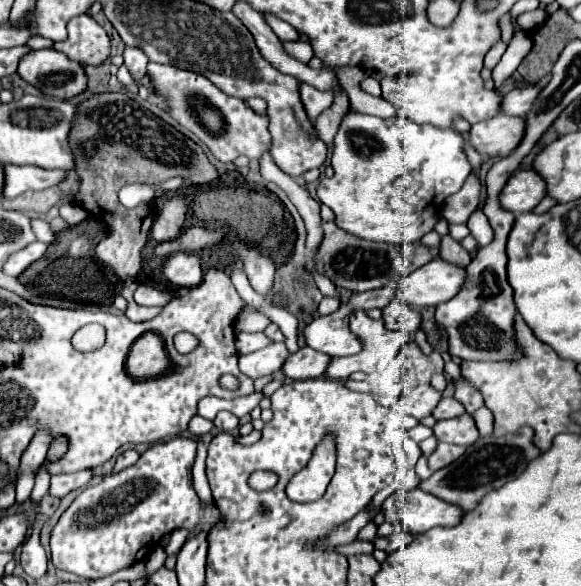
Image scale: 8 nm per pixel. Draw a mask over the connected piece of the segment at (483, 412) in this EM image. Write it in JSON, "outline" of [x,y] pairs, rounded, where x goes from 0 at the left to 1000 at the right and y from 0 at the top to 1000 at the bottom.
{"outline":[[[830,695],[816,705],[816,715],[819,715],[819,725],[823,725],[823,735],[826,735],[826,746],[836,746],[836,742],[847,742],[847,722],[850,722],[850,712],[847,705]]]}

